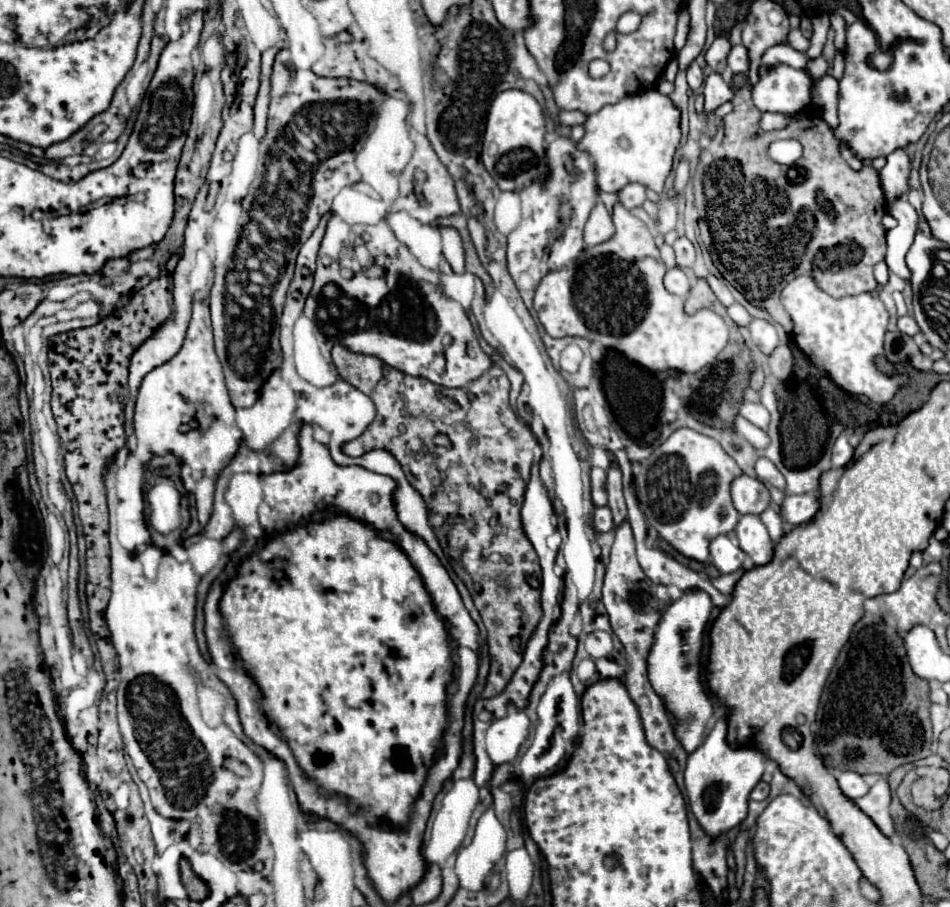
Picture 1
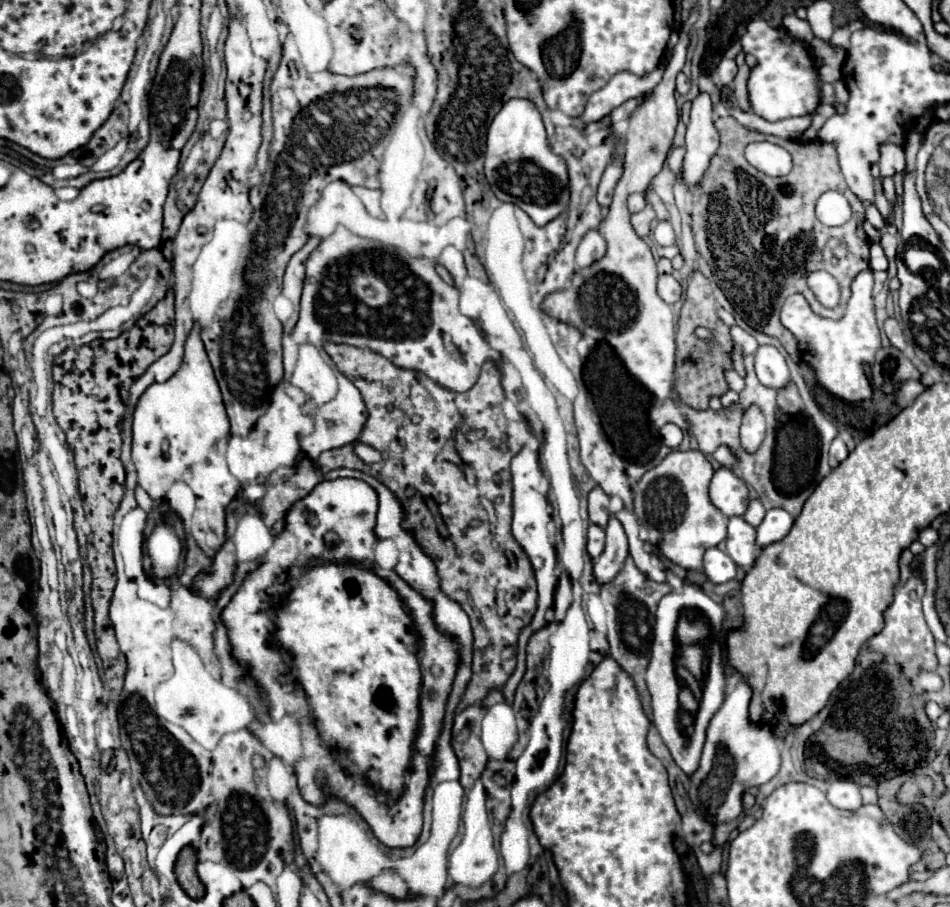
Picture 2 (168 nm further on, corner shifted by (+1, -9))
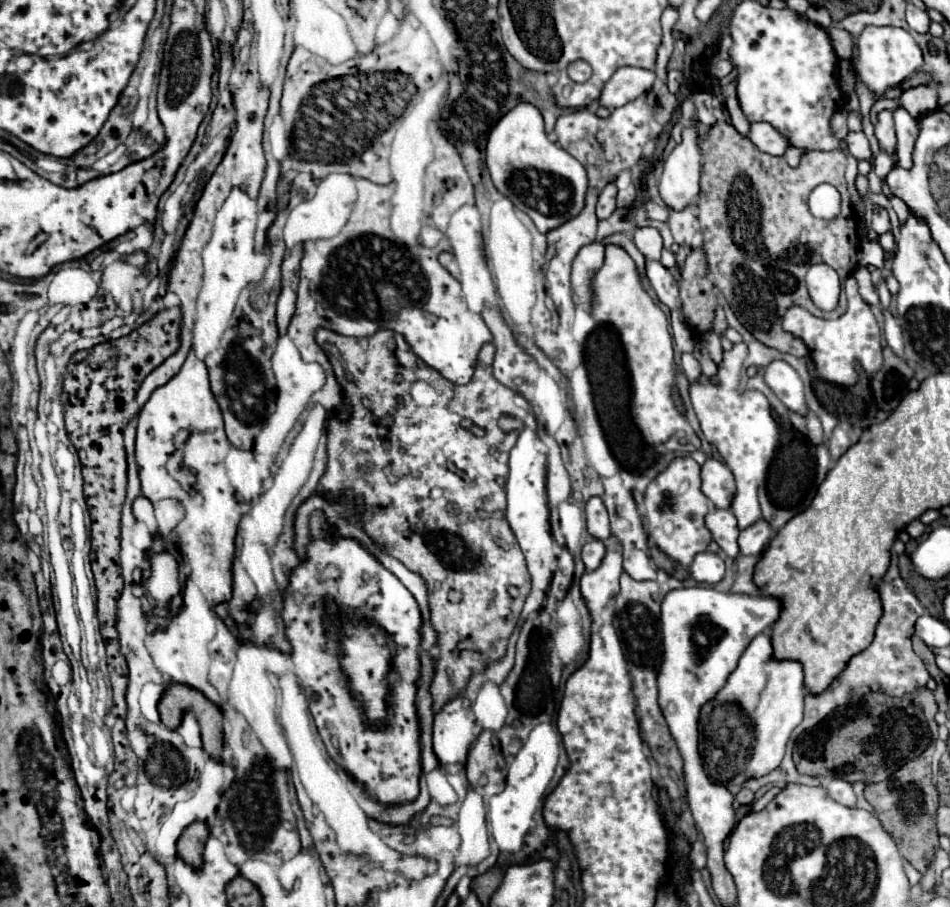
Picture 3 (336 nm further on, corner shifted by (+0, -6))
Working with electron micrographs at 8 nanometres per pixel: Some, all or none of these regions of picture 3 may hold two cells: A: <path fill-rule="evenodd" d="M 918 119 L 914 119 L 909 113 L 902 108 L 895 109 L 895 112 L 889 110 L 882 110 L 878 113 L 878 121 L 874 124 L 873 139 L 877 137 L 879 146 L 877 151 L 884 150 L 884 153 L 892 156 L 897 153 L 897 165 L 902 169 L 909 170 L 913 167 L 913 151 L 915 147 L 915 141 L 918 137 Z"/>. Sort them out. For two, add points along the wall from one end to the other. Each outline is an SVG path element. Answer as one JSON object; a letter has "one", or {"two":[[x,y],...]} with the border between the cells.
{"A":{"two":[[893,112],[895,132],[896,152]]}}

